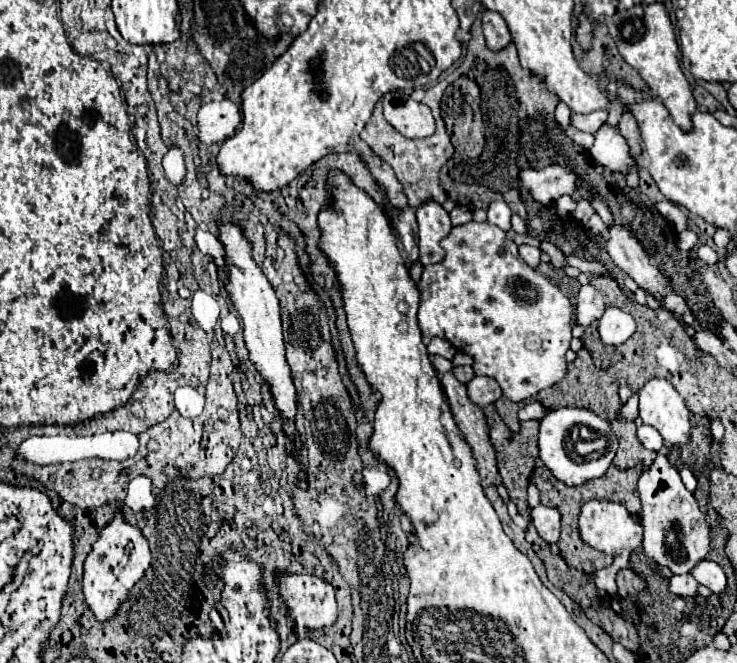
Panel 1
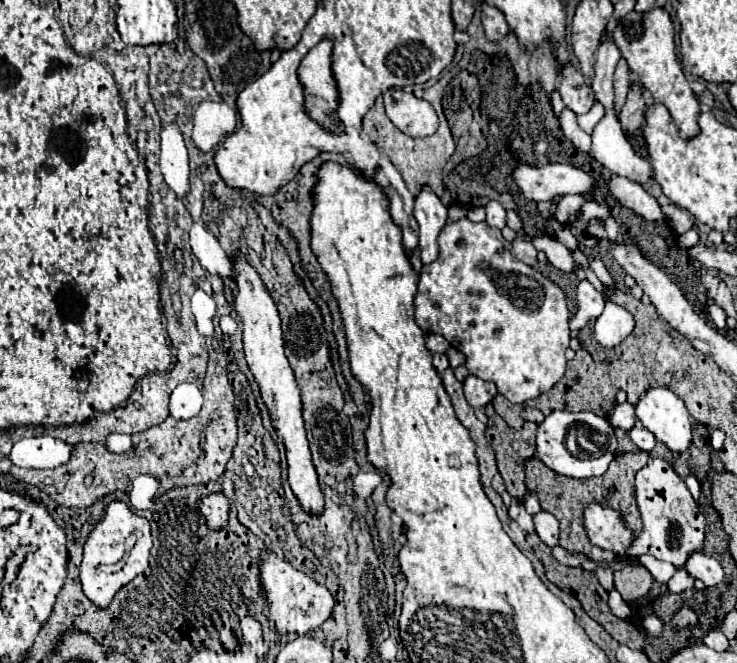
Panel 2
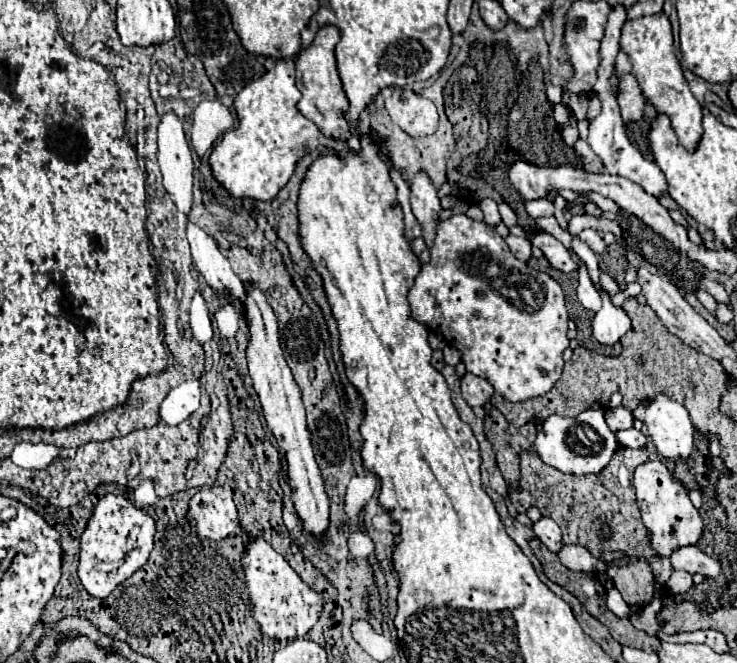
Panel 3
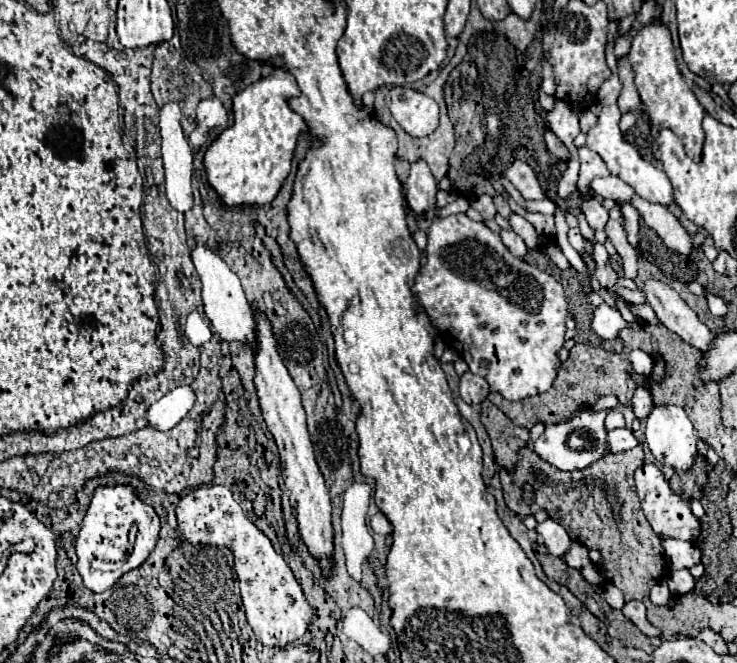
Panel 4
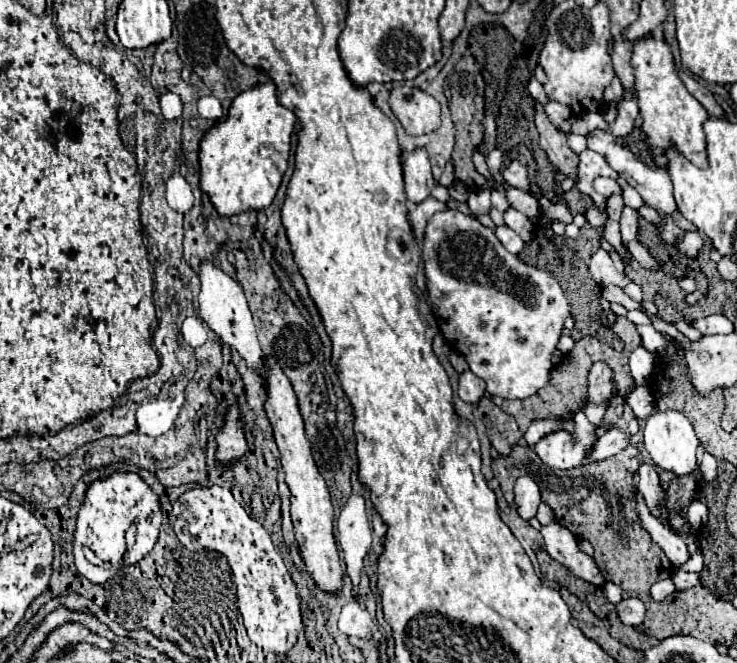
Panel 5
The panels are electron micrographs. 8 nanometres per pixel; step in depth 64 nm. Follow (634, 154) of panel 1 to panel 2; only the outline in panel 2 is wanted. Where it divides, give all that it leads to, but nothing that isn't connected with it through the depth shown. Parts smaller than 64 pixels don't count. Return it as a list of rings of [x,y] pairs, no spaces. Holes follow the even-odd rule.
[[[634,84],[628,92],[628,100],[626,104],[622,106],[622,112],[618,116],[620,124],[622,124],[622,130],[630,136],[640,136],[640,126],[644,122],[644,110],[646,110],[646,104],[642,100],[642,88],[638,84]]]

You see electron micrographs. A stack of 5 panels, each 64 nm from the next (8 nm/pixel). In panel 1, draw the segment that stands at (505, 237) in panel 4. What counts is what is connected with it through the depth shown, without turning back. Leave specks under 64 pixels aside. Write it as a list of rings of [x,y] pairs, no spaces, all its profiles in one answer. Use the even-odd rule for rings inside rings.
[[[520,246],[520,256],[524,258],[524,262],[532,268],[538,268],[540,264],[540,256],[542,256],[542,250],[540,248],[532,248],[532,246]]]

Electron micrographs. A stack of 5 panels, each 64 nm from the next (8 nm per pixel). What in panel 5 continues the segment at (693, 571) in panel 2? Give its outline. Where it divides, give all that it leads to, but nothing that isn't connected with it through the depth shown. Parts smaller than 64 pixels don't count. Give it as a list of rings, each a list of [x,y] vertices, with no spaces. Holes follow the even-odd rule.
[[[638,496],[638,514],[640,514],[640,522],[642,526],[650,532],[652,540],[664,550],[664,554],[668,556],[668,560],[672,562],[674,568],[680,568],[688,558],[690,558],[690,552],[688,552],[688,546],[684,544],[684,540],[676,534],[672,534],[668,528],[660,526],[660,522],[656,522],[656,518],[652,518],[648,514],[648,510],[644,510],[644,500]]]

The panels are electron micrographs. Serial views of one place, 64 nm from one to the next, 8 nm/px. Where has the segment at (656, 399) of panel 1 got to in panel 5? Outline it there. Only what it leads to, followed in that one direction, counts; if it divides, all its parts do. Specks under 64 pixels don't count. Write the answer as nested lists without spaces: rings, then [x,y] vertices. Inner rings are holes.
[[[664,410],[664,412],[654,412],[648,420],[646,420],[646,428],[644,428],[644,446],[648,450],[648,454],[652,456],[652,460],[664,468],[670,470],[674,474],[690,474],[696,470],[698,462],[696,462],[696,448],[698,448],[698,438],[694,434],[694,428],[690,424],[690,420],[678,412],[678,410]]]

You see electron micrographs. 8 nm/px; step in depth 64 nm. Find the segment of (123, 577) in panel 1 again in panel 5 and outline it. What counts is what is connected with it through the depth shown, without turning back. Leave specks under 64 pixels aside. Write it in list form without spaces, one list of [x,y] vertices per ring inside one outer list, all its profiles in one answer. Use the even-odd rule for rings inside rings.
[[[112,474],[104,480],[90,484],[86,500],[78,512],[78,524],[74,532],[75,566],[80,574],[102,586],[110,582],[124,566],[140,562],[146,554],[152,552],[158,530],[162,522],[162,512],[158,496],[140,480],[138,474]],[[132,528],[132,536],[128,532]]]

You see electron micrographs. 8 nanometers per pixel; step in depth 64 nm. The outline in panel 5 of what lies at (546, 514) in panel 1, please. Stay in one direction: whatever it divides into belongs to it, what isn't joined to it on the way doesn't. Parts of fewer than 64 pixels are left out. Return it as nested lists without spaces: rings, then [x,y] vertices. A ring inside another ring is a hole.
[[[552,522],[552,524],[542,526],[540,534],[544,536],[546,552],[556,562],[560,562],[568,570],[572,570],[578,578],[582,578],[582,580],[586,580],[586,582],[590,582],[594,586],[604,584],[604,576],[600,574],[596,562],[578,548],[576,538],[568,528],[560,526],[558,522]]]

